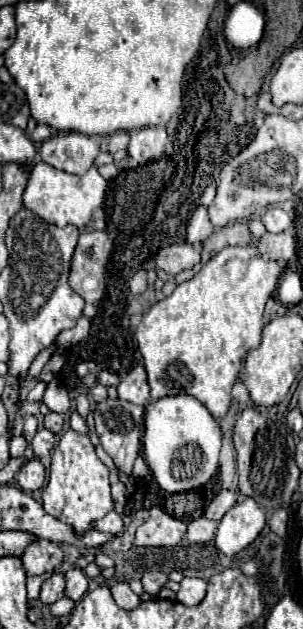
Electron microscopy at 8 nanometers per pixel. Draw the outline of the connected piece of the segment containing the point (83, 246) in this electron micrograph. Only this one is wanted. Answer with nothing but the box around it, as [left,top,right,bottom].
[68,231,112,303]

